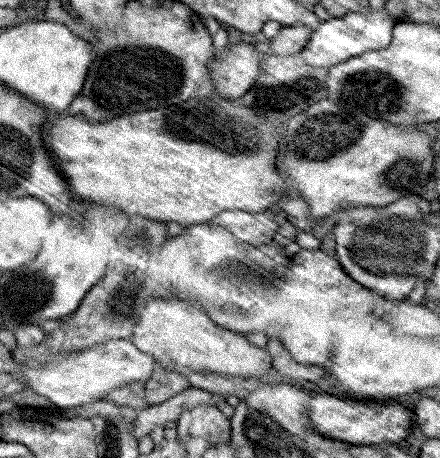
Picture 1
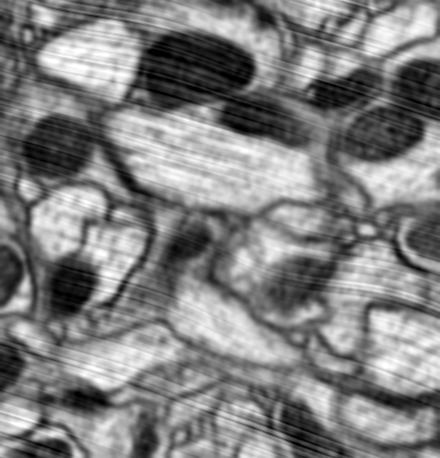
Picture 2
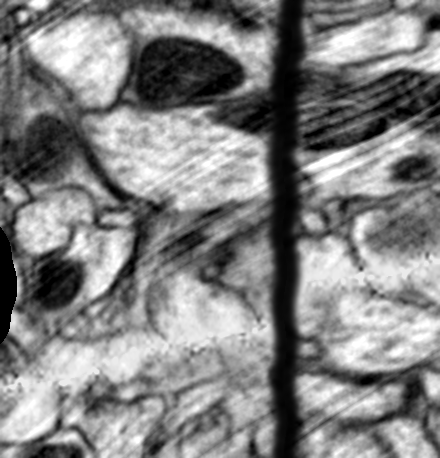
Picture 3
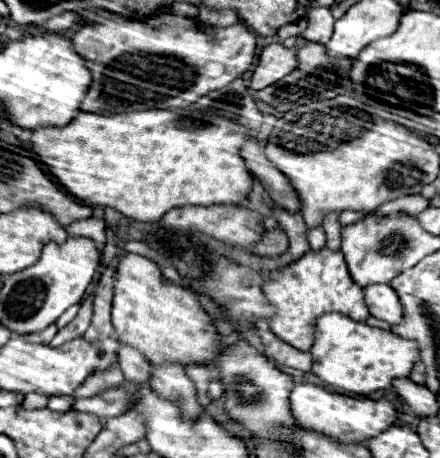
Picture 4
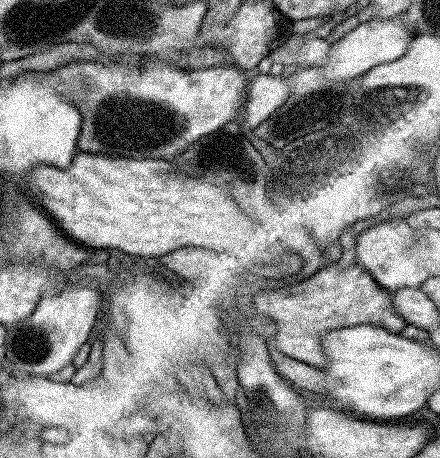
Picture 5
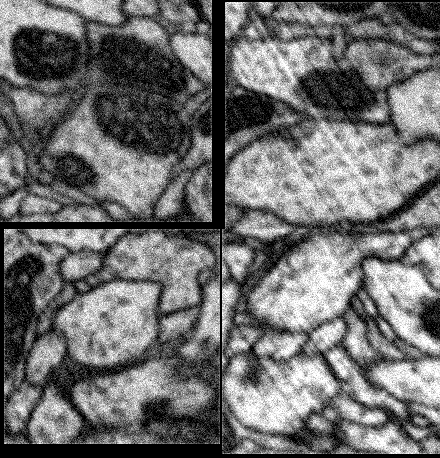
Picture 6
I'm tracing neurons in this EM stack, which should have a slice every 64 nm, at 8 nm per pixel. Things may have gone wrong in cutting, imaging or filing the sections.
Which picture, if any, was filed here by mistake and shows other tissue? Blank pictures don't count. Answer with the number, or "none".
none

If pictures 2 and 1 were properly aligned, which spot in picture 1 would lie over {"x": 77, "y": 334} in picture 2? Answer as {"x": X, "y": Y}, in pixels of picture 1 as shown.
{"x": 31, "y": 346}

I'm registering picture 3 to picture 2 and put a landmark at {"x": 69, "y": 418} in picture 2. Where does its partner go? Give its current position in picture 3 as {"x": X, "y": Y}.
{"x": 82, "y": 418}

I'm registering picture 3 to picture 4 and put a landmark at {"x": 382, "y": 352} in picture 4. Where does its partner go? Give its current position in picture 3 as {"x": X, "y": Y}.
{"x": 407, "y": 332}

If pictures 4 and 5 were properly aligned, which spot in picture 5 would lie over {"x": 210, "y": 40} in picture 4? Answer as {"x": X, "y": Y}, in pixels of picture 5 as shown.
{"x": 194, "y": 83}

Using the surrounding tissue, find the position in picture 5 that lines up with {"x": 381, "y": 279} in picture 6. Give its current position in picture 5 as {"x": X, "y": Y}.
{"x": 78, "y": 311}

